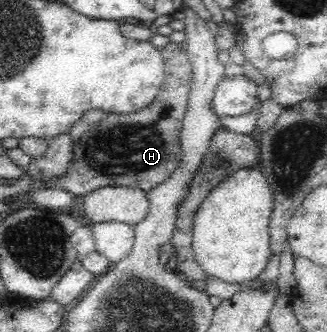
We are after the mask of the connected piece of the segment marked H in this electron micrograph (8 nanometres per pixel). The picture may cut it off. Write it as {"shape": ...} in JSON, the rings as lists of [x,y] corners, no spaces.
{"shape":[[[180,44],[162,48],[165,80],[150,105],[132,113],[106,113],[106,117],[72,147],[67,172],[57,180],[46,180],[45,187],[62,188],[73,196],[87,195],[106,185],[140,187],[148,192],[166,181],[181,160],[180,133],[189,102],[194,70],[188,53]]]}

